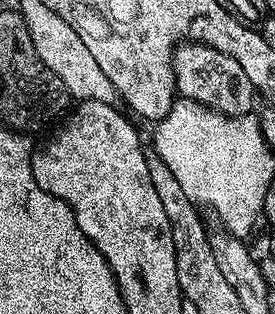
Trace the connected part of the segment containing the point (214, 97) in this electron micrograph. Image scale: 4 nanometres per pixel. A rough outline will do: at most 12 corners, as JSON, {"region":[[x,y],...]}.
{"region":[[184,41],[175,90],[223,115],[252,114],[257,89],[229,53]]}

